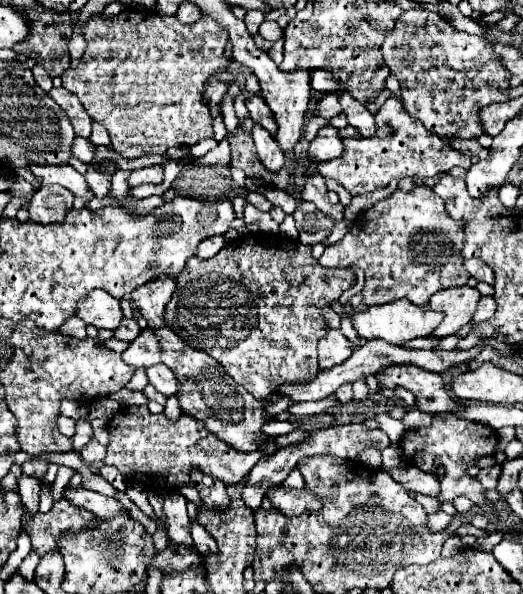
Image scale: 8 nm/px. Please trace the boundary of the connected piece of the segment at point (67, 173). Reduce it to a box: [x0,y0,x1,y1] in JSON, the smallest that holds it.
[32,164,94,204]

